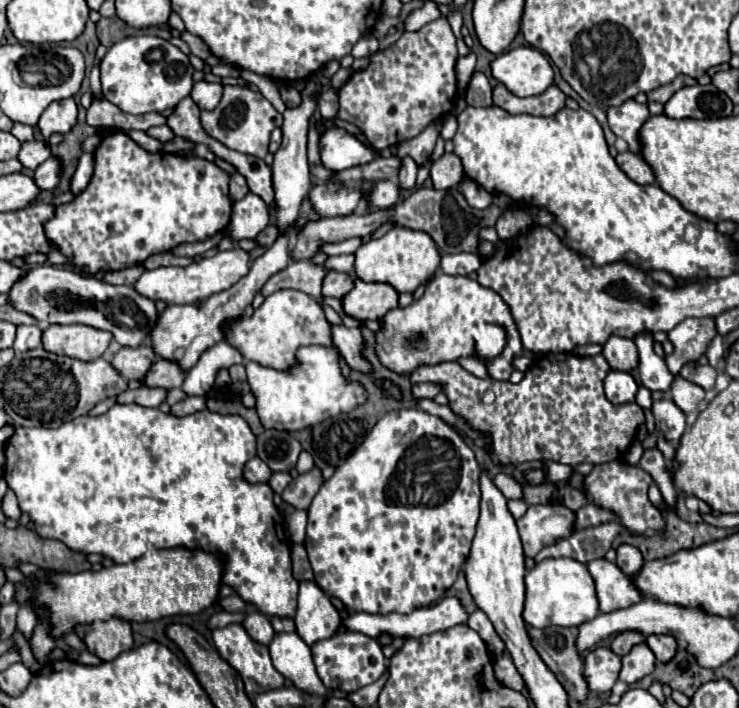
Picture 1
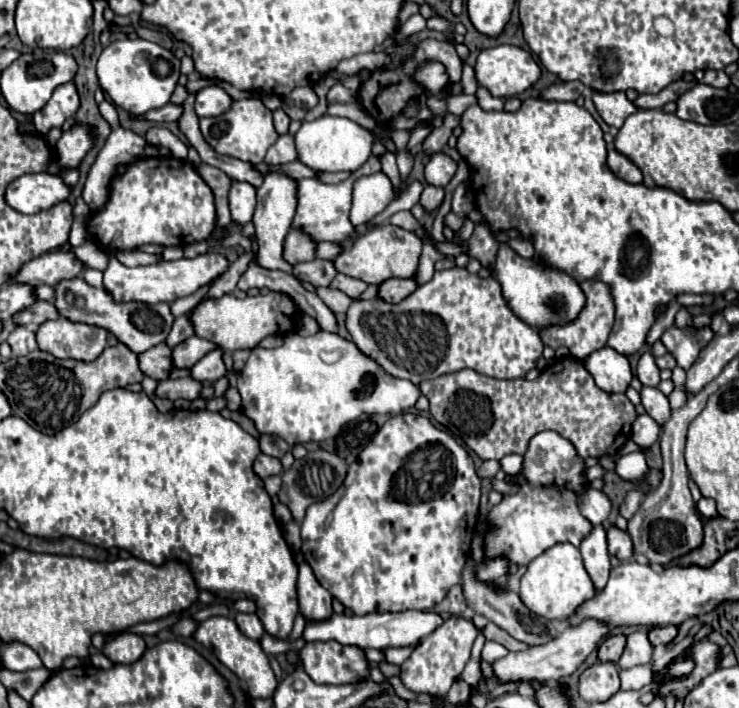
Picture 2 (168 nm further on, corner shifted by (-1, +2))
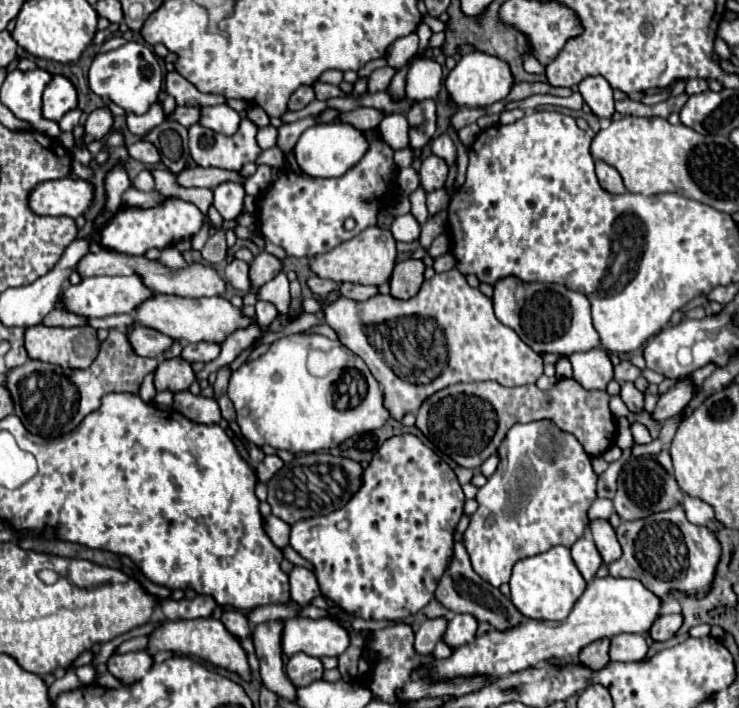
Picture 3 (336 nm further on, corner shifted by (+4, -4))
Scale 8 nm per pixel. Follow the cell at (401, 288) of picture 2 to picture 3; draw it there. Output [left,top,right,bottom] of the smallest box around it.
[391,259,423,299]

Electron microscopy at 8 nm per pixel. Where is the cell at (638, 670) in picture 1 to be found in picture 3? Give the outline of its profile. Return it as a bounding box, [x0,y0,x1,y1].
[611,633,649,661]

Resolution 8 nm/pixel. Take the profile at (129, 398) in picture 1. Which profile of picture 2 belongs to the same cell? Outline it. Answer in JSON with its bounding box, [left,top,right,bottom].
[156,377,202,401]

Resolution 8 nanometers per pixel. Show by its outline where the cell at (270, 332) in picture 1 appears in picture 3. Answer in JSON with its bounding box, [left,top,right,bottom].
[135,293,255,345]

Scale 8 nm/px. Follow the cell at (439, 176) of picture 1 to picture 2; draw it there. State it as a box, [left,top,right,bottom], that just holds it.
[426,151,456,187]

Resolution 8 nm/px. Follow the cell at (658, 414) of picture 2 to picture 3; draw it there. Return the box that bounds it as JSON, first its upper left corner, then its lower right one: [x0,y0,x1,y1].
[621,383,645,413]

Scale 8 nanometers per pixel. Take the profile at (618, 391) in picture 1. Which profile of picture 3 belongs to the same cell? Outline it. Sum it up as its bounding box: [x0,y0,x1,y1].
[569,349,613,391]

